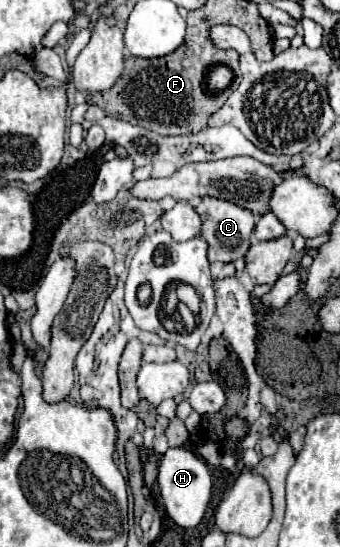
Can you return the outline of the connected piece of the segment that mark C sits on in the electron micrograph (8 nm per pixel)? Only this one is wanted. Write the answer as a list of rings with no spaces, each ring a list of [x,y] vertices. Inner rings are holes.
[[[203,197],[201,203],[195,207],[195,211],[201,215],[203,227],[201,237],[209,243],[209,261],[221,261],[221,263],[233,263],[239,257],[245,257],[249,245],[251,245],[251,233],[255,229],[255,215],[247,209],[241,209],[229,201],[221,201],[215,197]]]

